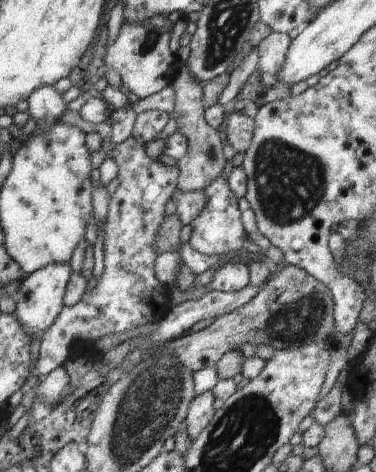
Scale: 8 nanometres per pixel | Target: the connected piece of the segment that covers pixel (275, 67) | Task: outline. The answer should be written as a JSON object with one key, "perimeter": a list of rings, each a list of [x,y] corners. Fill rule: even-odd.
{"perimeter":[[[272,32],[256,48],[259,55],[257,68],[260,70],[260,82],[264,91],[274,88],[278,83],[278,73],[282,69],[290,43],[288,34]]]}

